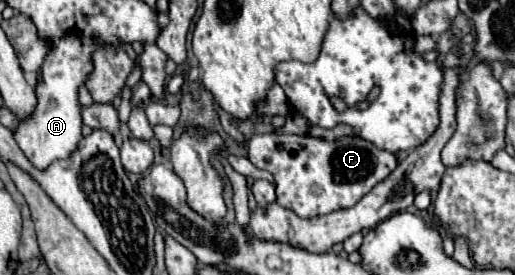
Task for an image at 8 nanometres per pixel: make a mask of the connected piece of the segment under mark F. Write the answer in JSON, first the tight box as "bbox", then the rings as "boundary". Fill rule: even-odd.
{"bbox":[247,133,397,219],"boundary":[[[253,133],[247,149],[249,161],[273,175],[277,203],[305,219],[353,207],[397,167],[395,153],[377,149],[373,143],[357,135],[327,141],[309,135]]]}

